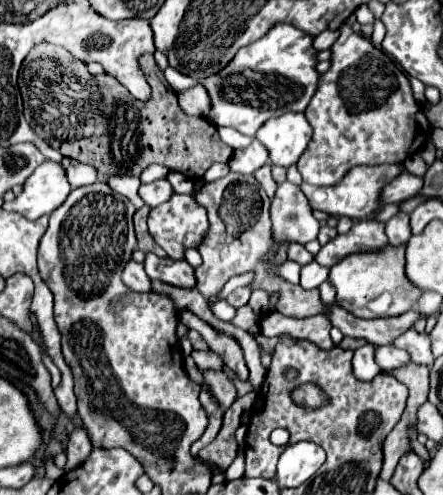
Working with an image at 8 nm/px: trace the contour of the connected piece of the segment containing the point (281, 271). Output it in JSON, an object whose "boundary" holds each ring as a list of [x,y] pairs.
{"boundary":[[[285,261],[285,263],[277,265],[275,275],[281,279],[287,279],[289,283],[299,283],[299,271],[301,271],[301,265],[297,265],[293,261]]]}

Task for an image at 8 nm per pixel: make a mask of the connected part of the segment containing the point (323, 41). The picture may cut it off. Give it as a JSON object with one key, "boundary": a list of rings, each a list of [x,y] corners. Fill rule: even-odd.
{"boundary":[[[323,31],[319,37],[315,37],[315,41],[313,41],[313,45],[315,45],[315,49],[331,49],[331,45],[333,45],[333,41],[339,37],[339,31]]]}

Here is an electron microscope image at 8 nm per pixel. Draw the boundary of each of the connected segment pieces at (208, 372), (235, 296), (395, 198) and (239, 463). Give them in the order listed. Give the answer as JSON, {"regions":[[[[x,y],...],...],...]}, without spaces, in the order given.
{"regions":[[[[199,369],[199,373],[203,375],[211,393],[217,397],[219,405],[223,409],[229,409],[233,405],[233,401],[237,399],[237,389],[235,389],[233,381],[227,377],[227,373],[225,371],[213,371],[213,369]]],[[[239,287],[239,289],[235,289],[233,293],[229,293],[229,297],[227,297],[225,301],[227,301],[229,305],[233,305],[235,309],[239,309],[239,307],[243,307],[243,305],[249,303],[249,297],[251,297],[251,289]]],[[[403,171],[395,181],[391,181],[391,185],[387,185],[387,189],[383,189],[383,205],[411,199],[419,195],[419,189],[423,189],[423,177]]],[[[239,451],[239,455],[231,463],[231,467],[225,471],[225,479],[239,479],[239,477],[243,477],[243,471],[245,471],[245,455],[243,455],[243,451]]]]}

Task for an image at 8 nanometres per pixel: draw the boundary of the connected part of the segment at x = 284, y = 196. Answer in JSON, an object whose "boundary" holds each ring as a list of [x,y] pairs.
{"boundary":[[[289,181],[277,187],[277,193],[271,201],[271,223],[273,223],[273,241],[271,253],[265,261],[273,261],[283,243],[305,245],[317,239],[319,223],[311,213],[307,197],[301,189]]]}

